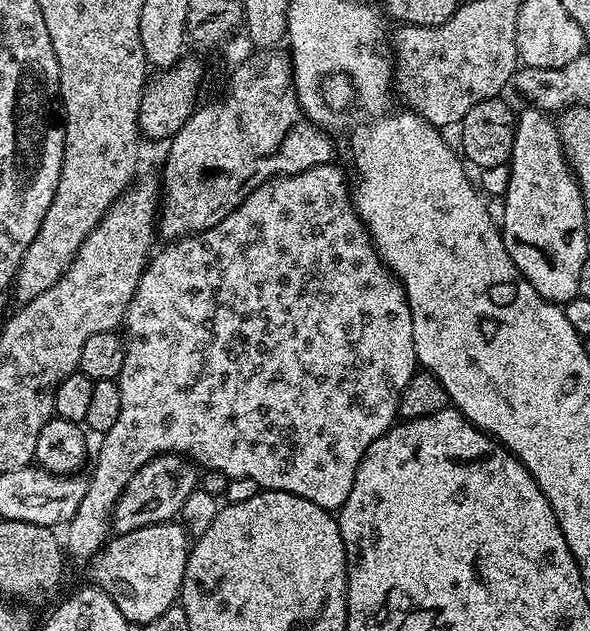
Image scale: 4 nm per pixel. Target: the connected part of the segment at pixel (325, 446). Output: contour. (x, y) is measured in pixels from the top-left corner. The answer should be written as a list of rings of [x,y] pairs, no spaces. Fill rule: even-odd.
[[[337,164],[316,166],[298,174],[287,174],[279,178],[273,178],[270,182],[265,182],[259,188],[255,188],[255,192],[251,192],[251,196],[247,196],[247,200],[243,200],[243,204],[239,208],[235,208],[235,212],[231,212],[231,216],[219,220],[217,226],[213,226],[209,230],[204,230],[202,234],[191,234],[187,238],[170,241],[166,246],[169,246],[166,250],[158,249],[150,257],[149,264],[145,267],[145,271],[141,273],[141,279],[135,288],[135,296],[129,302],[129,307],[125,313],[123,323],[125,359],[123,360],[121,374],[115,380],[119,388],[119,420],[115,420],[115,425],[100,439],[101,451],[97,454],[97,463],[93,466],[93,474],[91,473],[91,477],[89,478],[87,492],[83,492],[81,510],[83,511],[83,518],[85,514],[86,544],[97,546],[96,548],[104,547],[111,534],[113,510],[116,508],[121,495],[123,495],[123,490],[127,487],[127,482],[131,480],[131,476],[134,476],[135,472],[139,471],[139,468],[143,468],[153,458],[157,458],[162,454],[188,456],[198,467],[204,468],[205,470],[223,472],[229,479],[250,478],[257,482],[258,487],[298,494],[315,504],[319,504],[325,510],[330,512],[340,511],[341,506],[351,492],[351,484],[355,484],[355,472],[359,468],[359,464],[363,460],[367,448],[371,448],[371,444],[375,444],[375,440],[379,440],[379,436],[383,436],[389,430],[389,427],[398,421],[400,394],[408,382],[412,380],[413,374],[416,374],[419,370],[417,353],[415,352],[415,340],[413,339],[413,325],[411,324],[411,308],[407,304],[405,290],[401,287],[400,280],[393,275],[393,271],[377,255],[377,249],[373,247],[373,239],[369,236],[369,227],[362,222],[357,214],[355,198],[351,193],[350,179],[349,182],[345,179],[344,172],[337,167]]]

